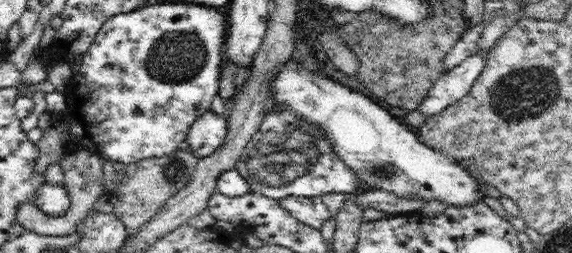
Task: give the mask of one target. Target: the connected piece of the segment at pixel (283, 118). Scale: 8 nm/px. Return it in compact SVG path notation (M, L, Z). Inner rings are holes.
M273 104L257 133L249 140L236 170L247 180L252 192L275 200L290 196L318 197L329 193L353 195L359 176L333 150L333 144L319 125L303 121L287 106Z

